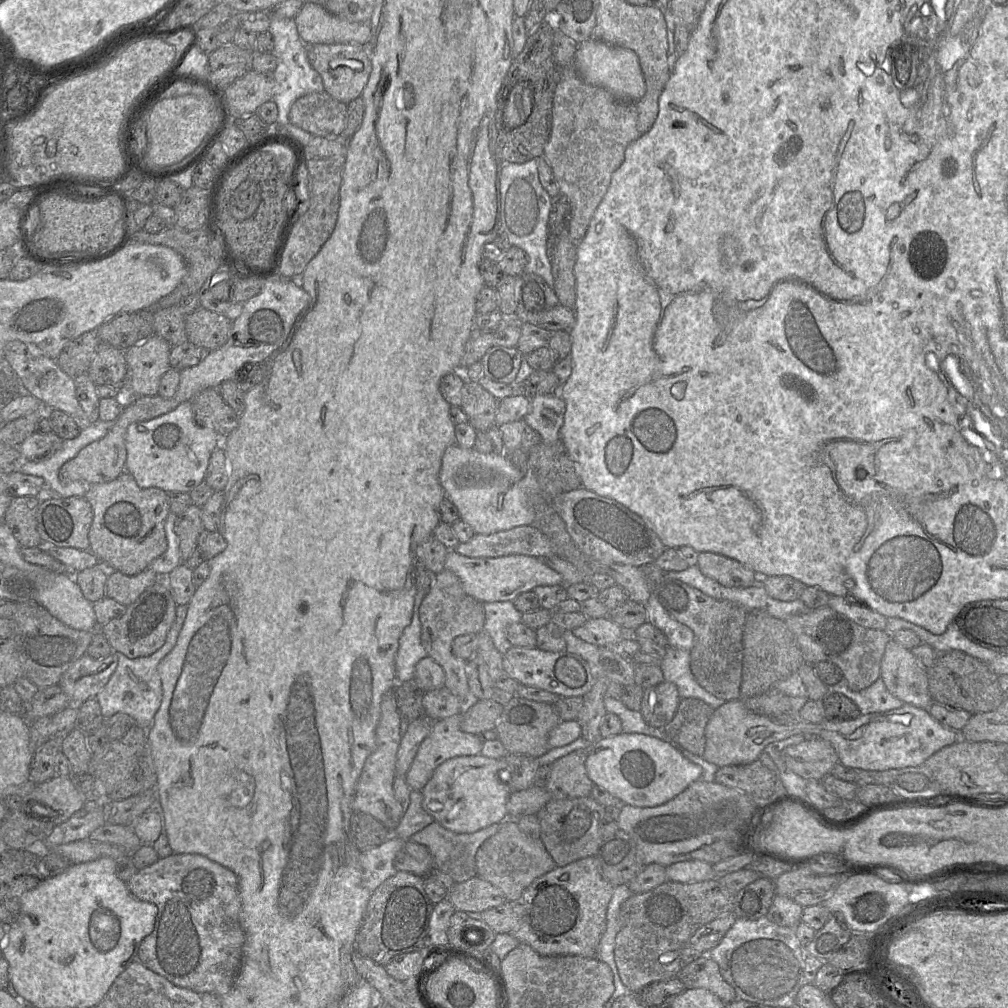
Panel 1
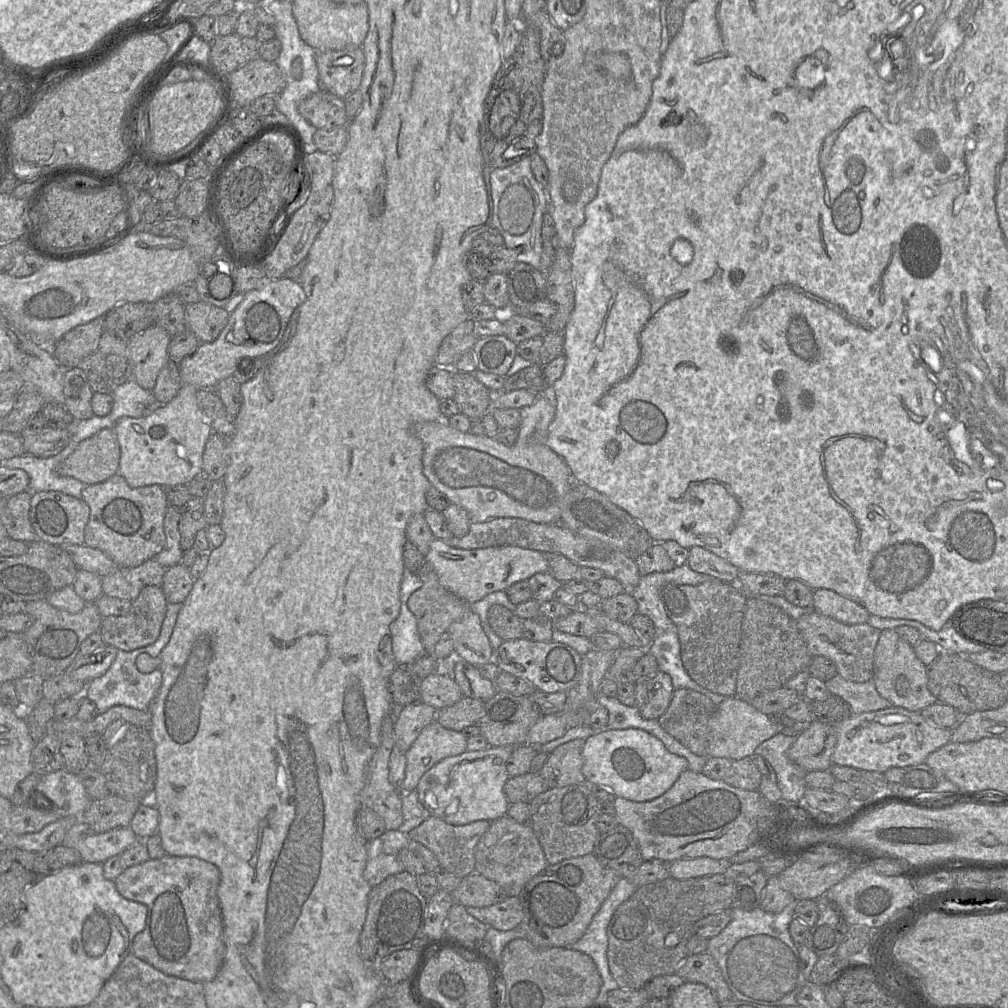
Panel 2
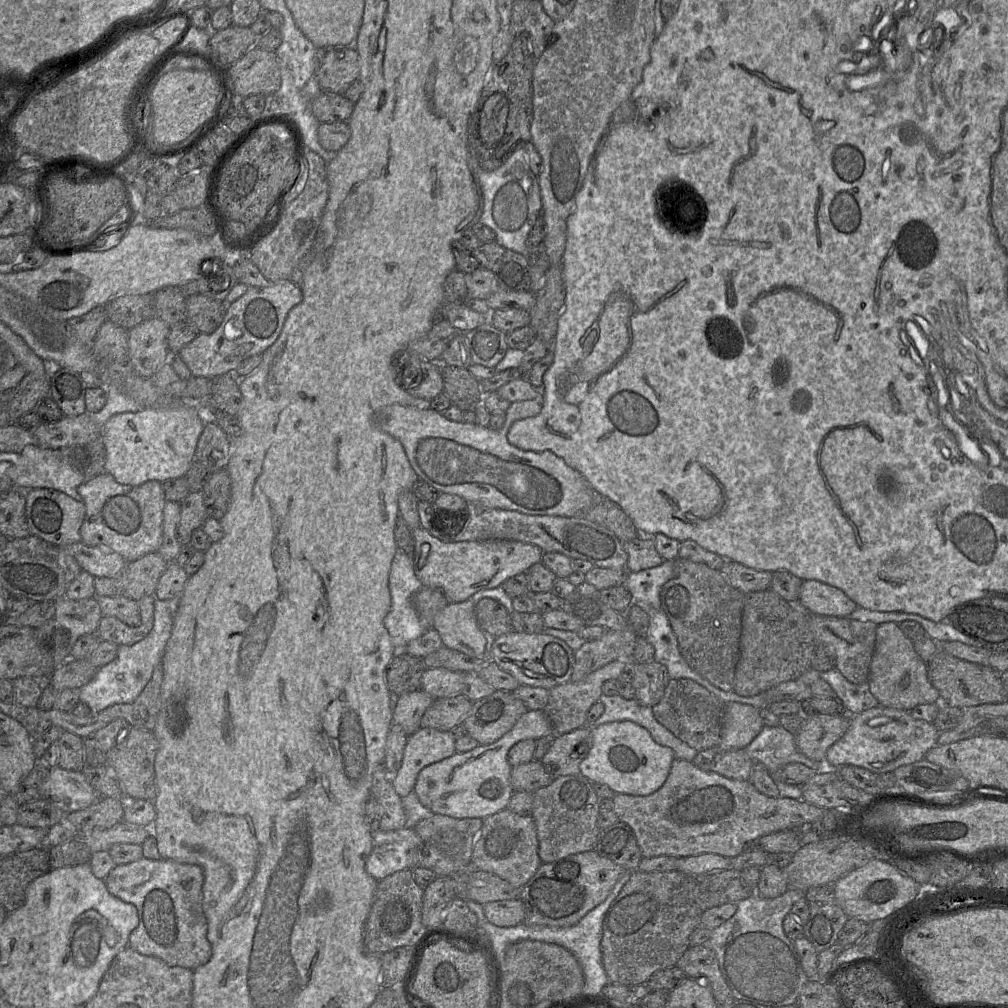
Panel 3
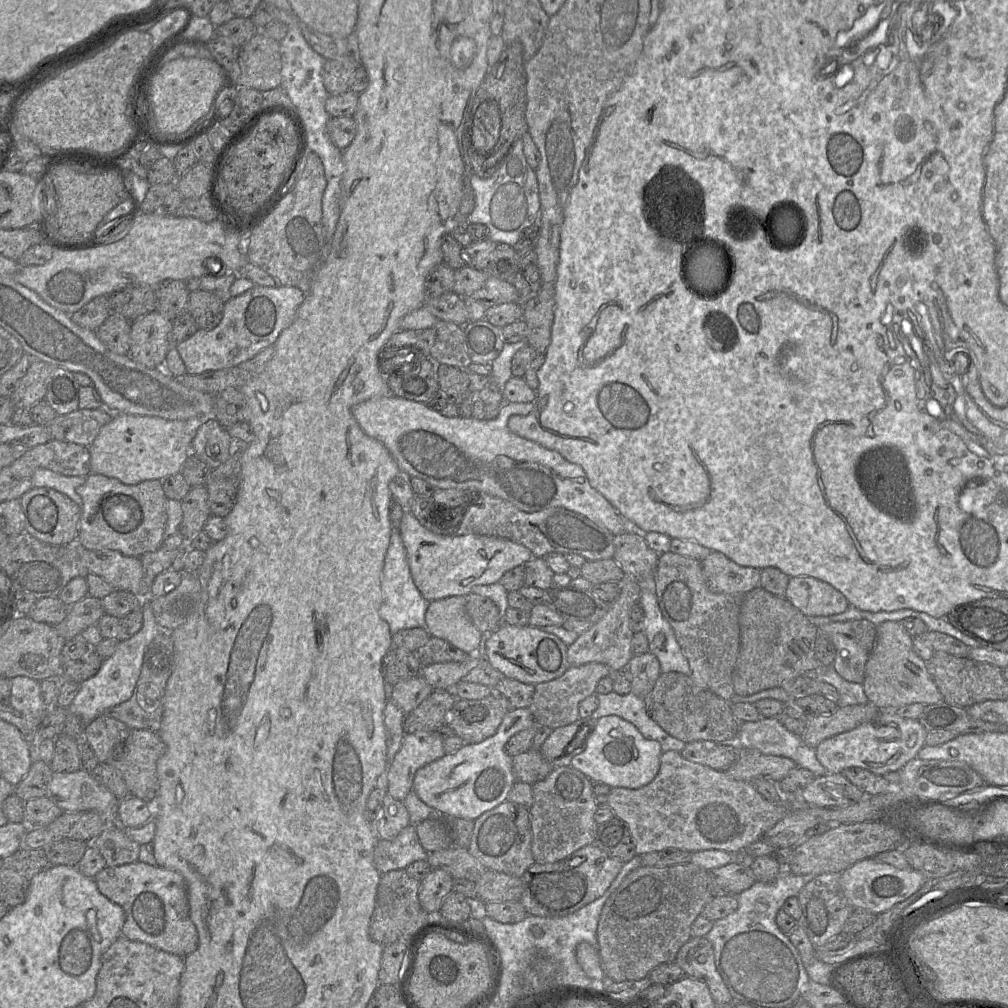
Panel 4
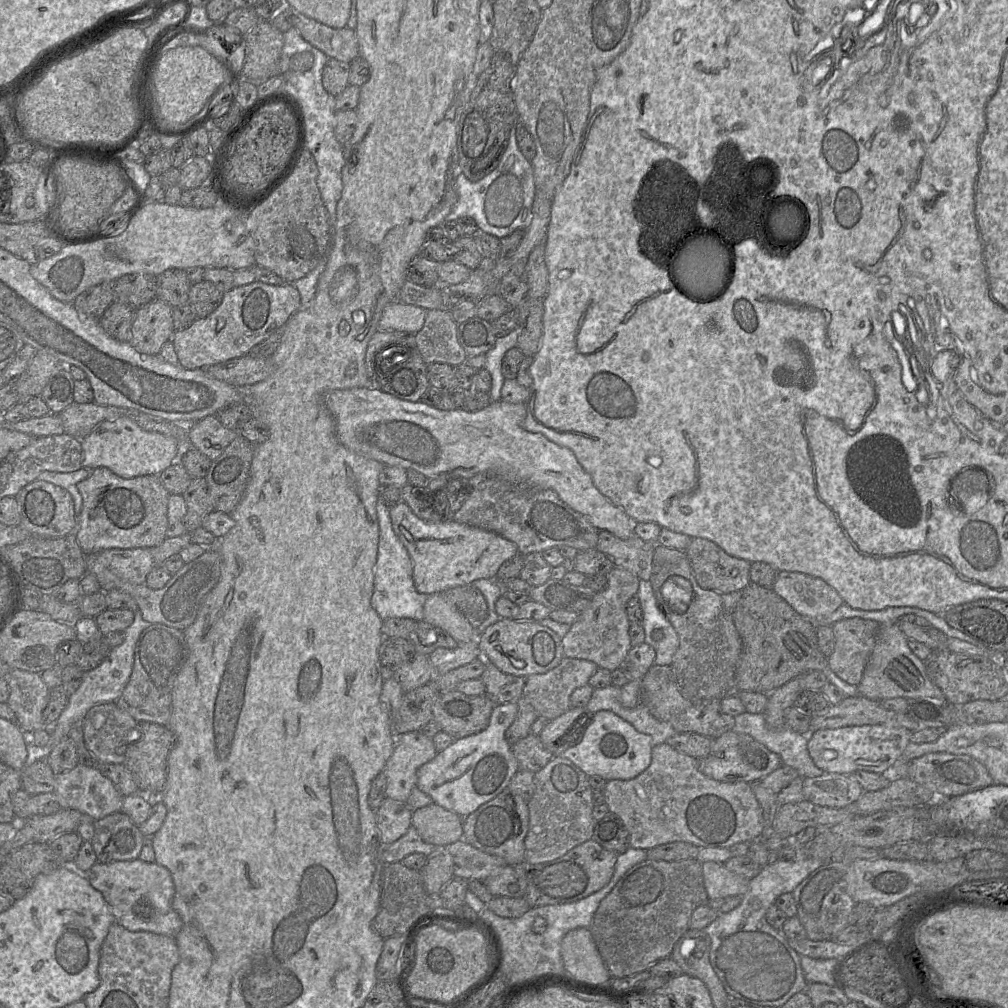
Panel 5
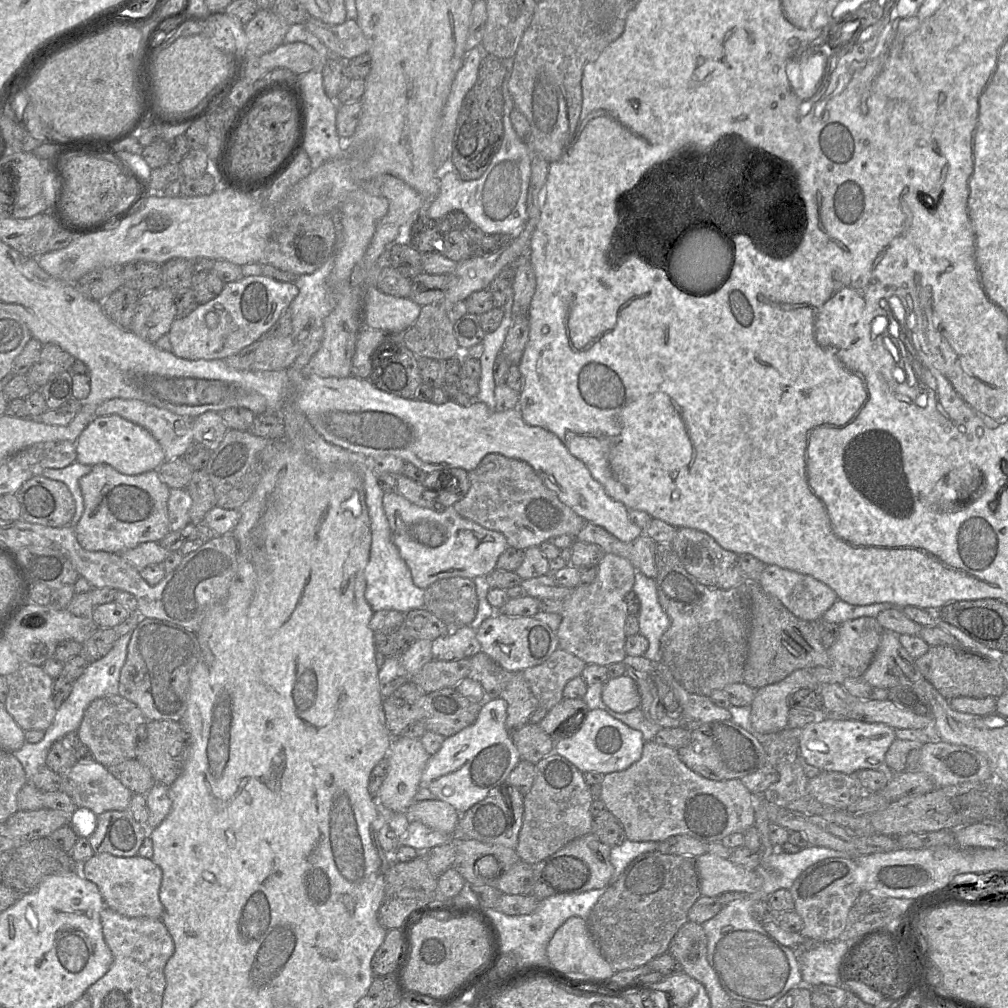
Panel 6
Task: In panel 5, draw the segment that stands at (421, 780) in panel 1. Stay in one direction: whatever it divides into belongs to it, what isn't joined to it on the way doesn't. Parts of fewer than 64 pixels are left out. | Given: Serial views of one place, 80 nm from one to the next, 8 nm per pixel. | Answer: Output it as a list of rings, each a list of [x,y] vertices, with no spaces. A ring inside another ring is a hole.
[[[421,732],[396,735],[394,750],[385,766],[386,797],[406,802],[417,785],[417,771],[432,760],[437,750],[433,739]]]

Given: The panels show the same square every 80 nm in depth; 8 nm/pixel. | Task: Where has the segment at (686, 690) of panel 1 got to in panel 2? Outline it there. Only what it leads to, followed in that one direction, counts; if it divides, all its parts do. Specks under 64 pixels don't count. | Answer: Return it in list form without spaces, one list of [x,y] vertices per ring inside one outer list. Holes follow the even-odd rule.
[[[655,628],[655,636],[652,639],[648,653],[655,657],[659,670],[671,677],[674,689],[687,688],[698,691],[711,699],[716,706],[727,698],[707,690],[690,677],[681,659],[681,648],[677,631]]]

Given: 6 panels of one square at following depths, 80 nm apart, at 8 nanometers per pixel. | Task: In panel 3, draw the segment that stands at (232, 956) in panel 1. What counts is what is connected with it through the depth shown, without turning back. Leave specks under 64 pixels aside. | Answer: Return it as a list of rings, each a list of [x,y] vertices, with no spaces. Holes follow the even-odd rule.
[[[141,858],[116,865],[103,880],[111,895],[133,904],[139,923],[129,936],[128,946],[140,954],[156,957],[170,966],[191,969],[204,965],[212,955],[203,911],[203,870],[198,865],[160,858]]]

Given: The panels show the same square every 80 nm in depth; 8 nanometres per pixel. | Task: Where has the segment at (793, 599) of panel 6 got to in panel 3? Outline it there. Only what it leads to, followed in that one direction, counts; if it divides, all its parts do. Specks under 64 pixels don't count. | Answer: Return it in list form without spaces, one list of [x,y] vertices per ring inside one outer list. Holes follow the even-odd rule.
[[[804,580],[799,602],[813,614],[848,618],[858,607],[842,590],[818,580]]]

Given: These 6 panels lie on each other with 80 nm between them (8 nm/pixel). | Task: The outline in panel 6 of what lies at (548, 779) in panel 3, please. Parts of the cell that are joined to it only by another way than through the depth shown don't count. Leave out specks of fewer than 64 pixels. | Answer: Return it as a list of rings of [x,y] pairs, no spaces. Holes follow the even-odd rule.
[[[528,722],[511,734],[520,759],[537,764],[543,758],[555,753],[552,738],[547,735],[540,725]]]

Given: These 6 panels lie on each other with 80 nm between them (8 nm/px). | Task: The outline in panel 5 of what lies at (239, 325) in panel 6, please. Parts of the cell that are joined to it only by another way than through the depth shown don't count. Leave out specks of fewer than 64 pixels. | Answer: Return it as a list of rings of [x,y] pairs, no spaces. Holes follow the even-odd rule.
[[[256,280],[250,284],[233,287],[223,294],[221,304],[210,315],[197,318],[188,328],[173,333],[171,341],[178,357],[178,364],[185,369],[205,369],[249,354],[254,346],[266,339],[274,330],[284,326],[300,308],[300,293],[292,283],[271,285]]]

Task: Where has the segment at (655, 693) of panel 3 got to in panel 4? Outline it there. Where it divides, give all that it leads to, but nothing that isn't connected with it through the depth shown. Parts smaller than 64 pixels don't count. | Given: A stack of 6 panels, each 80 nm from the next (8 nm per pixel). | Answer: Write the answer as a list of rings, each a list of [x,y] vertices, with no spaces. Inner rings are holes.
[[[650,651],[633,655],[629,661],[632,674],[632,693],[645,698],[654,687],[661,672],[660,663],[656,656]]]

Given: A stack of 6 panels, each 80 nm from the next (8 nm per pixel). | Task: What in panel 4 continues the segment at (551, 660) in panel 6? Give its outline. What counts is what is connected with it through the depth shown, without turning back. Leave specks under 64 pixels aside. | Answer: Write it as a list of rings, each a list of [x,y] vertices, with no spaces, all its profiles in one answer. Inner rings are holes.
[[[588,663],[576,667],[570,666],[562,676],[548,682],[536,684],[529,707],[535,724],[553,730],[576,722],[580,718],[580,702],[596,693],[598,682],[609,676],[611,672],[612,670],[603,663]]]

